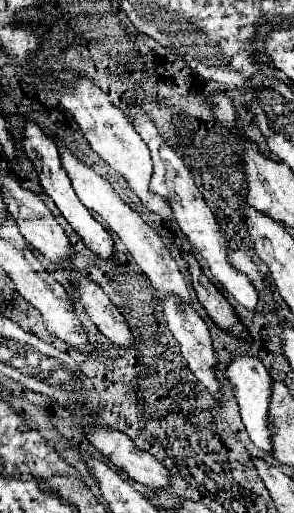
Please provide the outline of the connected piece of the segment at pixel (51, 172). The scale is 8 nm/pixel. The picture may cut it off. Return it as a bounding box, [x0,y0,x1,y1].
[22,123,114,261]

